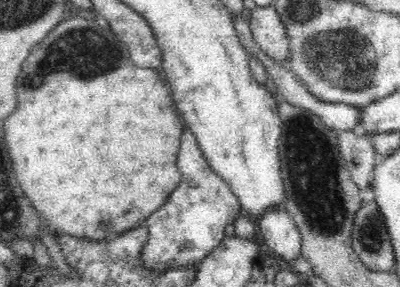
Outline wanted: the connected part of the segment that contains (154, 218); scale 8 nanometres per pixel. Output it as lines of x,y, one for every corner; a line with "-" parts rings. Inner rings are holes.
185,129
181,135
177,166
181,173
178,187
170,193
169,200
154,211
144,223
149,229
149,239
144,247
144,265
158,270
166,270
168,266
174,266
175,263
178,266
186,266
188,262
199,264
202,258
205,258
226,237
224,232
226,225
234,225
235,219
243,214
238,198
227,187
227,183
212,171
199,148
194,133
189,129

